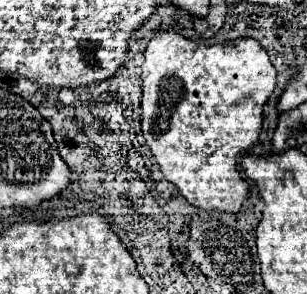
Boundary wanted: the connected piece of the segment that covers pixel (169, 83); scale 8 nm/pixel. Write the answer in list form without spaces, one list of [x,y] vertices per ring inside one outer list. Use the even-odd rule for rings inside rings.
[[[158,32],[150,42],[148,42],[148,48],[144,52],[144,64],[142,64],[142,134],[146,138],[146,144],[150,146],[162,174],[166,176],[166,180],[170,180],[178,190],[180,194],[192,204],[192,206],[198,206],[202,210],[222,210],[222,212],[240,212],[244,200],[248,198],[250,194],[250,186],[246,180],[240,178],[240,172],[238,172],[238,162],[236,158],[240,154],[244,154],[248,148],[252,148],[256,142],[258,142],[258,136],[260,136],[260,130],[262,130],[262,108],[264,104],[268,102],[270,94],[274,92],[276,88],[276,70],[274,66],[270,64],[268,60],[268,52],[252,38],[240,38],[232,44],[212,44],[212,46],[206,46],[206,44],[196,44],[180,34],[172,34],[172,32]]]

